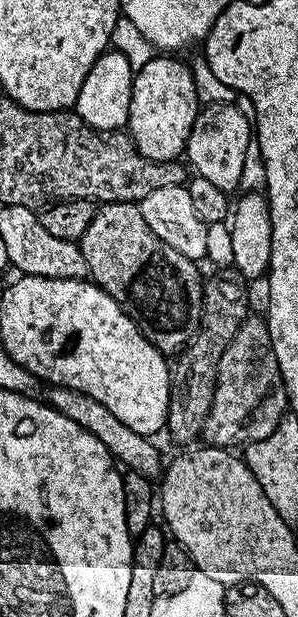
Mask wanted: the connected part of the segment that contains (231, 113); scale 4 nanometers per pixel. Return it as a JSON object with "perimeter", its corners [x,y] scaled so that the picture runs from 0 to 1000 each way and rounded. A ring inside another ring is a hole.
{"perimeter":[[[792,167],[695,169],[664,180],[641,204],[641,217],[621,232],[617,251],[634,253],[628,266],[658,284],[695,288],[735,308],[779,313],[805,300],[815,263],[829,258],[829,240],[842,232],[842,194]]]}

